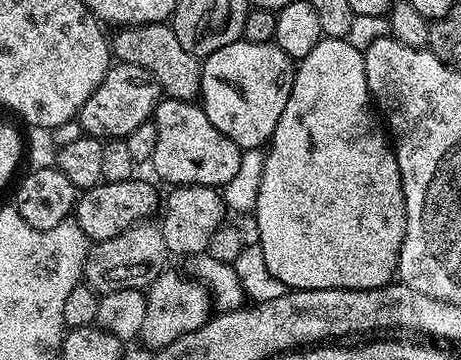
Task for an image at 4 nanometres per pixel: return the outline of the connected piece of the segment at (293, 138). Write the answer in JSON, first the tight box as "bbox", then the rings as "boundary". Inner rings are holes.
{"bbox":[255,36,407,289],"boundary":[[[322,36],[321,42],[315,47],[311,47],[311,55],[300,58],[296,62],[287,107],[283,107],[283,115],[279,115],[279,123],[267,145],[263,183],[259,183],[255,220],[258,225],[258,239],[266,269],[270,275],[281,280],[289,289],[374,289],[390,284],[397,277],[397,264],[403,247],[403,235],[407,231],[407,211],[405,210],[401,172],[397,154],[394,153],[390,138],[387,136],[386,126],[379,120],[378,114],[371,104],[364,52],[360,48],[356,49],[351,42],[352,40],[343,37]]]}

